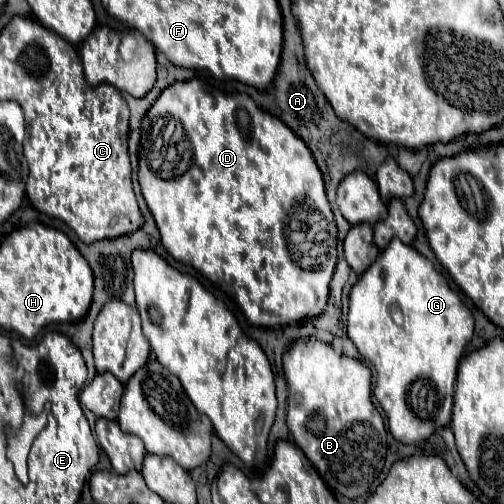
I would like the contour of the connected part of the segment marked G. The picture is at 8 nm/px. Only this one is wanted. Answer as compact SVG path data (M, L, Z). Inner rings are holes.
M392 239L372 267L356 281L348 299L348 337L358 347L360 357L376 371L374 395L388 417L394 439L404 445L428 439L432 433L448 425L452 417L452 393L458 361L474 333L472 313L434 265L414 247L404 245L398 239Z

